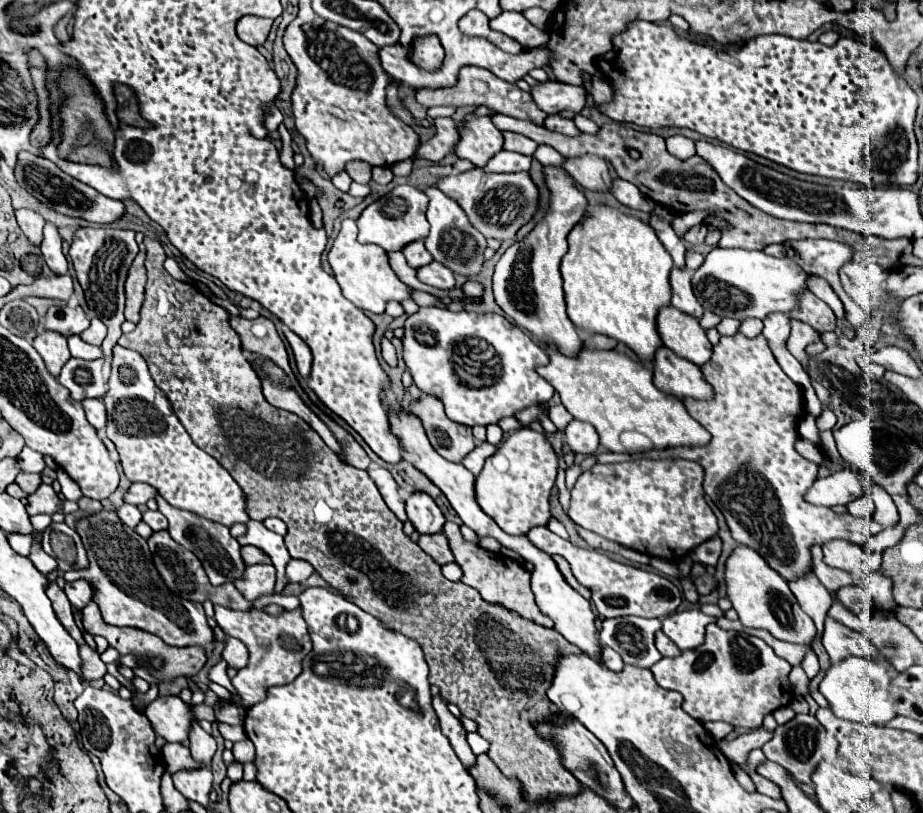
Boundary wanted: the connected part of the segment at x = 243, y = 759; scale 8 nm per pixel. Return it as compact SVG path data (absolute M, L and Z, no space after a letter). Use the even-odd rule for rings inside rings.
M242 740L240 743L236 743L236 756L235 760L241 763L252 762L255 758L255 747L251 744L251 740ZM249 750L251 750L251 756L249 756Z

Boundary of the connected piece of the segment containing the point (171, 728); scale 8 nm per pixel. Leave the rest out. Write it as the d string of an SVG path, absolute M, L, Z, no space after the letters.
M179 696L155 698L147 706L145 716L149 718L155 732L163 736L167 742L187 742L191 722L201 722L201 720L213 722L215 720L211 706L185 704Z

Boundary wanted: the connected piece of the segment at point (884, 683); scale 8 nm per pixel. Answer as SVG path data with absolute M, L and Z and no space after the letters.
M845 658L843 662L831 666L819 684L819 692L827 698L831 710L843 720L887 726L887 722L897 716L895 704L891 702L891 676L885 666L871 658Z

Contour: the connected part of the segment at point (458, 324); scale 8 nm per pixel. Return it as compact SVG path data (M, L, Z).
M441 306L419 308L413 316L405 320L403 358L413 376L413 382L425 394L437 396L445 406L445 414L453 422L465 426L497 424L505 416L515 416L517 412L529 406L549 402L555 392L553 386L549 386L549 382L545 382L535 370L537 366L545 366L549 362L545 350L535 344L521 328L517 328L505 316L495 312L451 312Z

